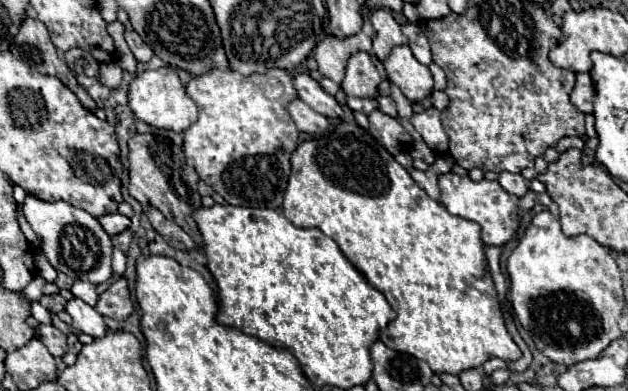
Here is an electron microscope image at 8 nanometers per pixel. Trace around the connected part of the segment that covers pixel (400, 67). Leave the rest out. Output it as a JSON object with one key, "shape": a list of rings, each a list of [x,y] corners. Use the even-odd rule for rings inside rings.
{"shape":[[[407,45],[395,47],[383,61],[387,79],[401,89],[411,101],[419,103],[433,91],[433,77],[425,65],[421,65]]]}

